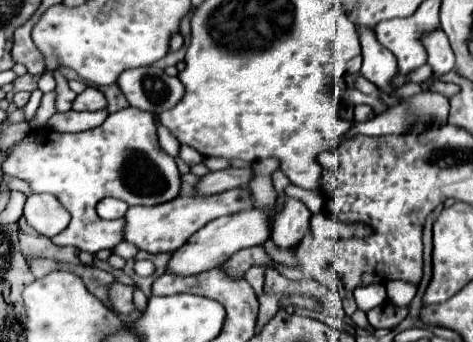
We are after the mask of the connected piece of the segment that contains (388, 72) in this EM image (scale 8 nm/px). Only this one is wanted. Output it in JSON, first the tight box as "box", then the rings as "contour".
{"box":[355,23,397,93],"contour":[[[357,23],[355,29],[361,41],[361,57],[363,57],[361,75],[365,75],[369,81],[373,81],[377,87],[385,89],[387,93],[393,93],[391,79],[395,77],[397,71],[397,59],[393,57],[393,53],[389,53],[389,49],[377,45],[373,29],[361,29],[361,25]]]}

